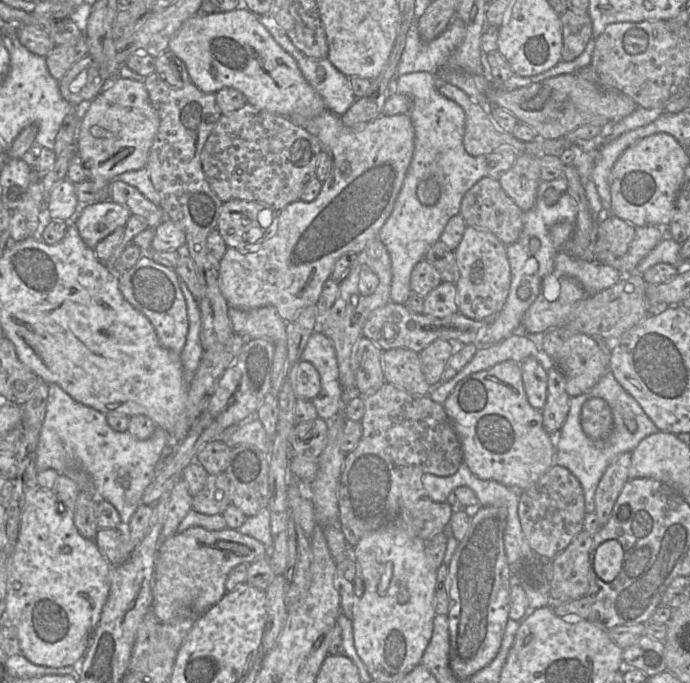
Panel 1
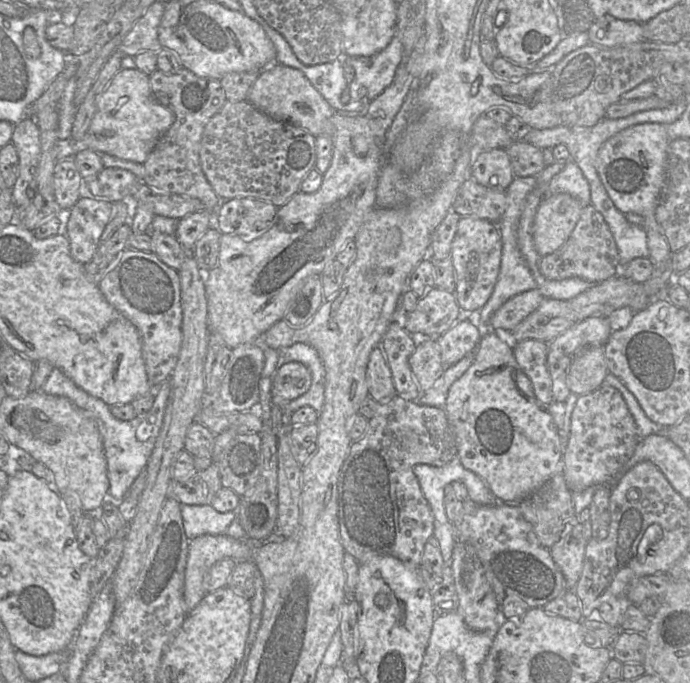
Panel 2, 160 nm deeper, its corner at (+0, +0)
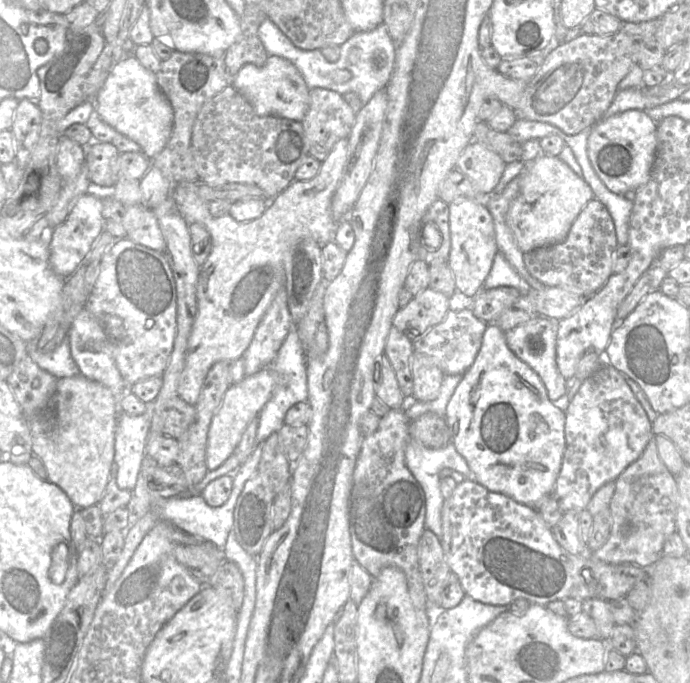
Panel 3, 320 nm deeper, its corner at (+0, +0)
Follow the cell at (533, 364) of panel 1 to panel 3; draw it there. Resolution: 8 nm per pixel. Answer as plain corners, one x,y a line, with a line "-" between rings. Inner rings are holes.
536,316
505,332
510,350
539,375
552,402
561,398
567,390
567,380
558,370
556,363
556,335
556,321
544,316

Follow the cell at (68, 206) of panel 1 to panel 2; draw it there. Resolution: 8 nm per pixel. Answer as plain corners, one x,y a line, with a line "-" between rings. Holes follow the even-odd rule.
70,156
55,161
53,188
55,200
61,209
71,209
80,198
82,177
74,157

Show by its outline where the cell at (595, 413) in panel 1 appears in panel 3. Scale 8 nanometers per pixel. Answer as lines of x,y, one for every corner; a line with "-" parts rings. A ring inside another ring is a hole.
609,363
601,367
582,381
580,389
569,401
565,411
565,452
552,496
557,500
561,510
576,512
587,509
593,495
603,485
615,481
622,471
637,460
652,438
652,422
626,383
623,373

